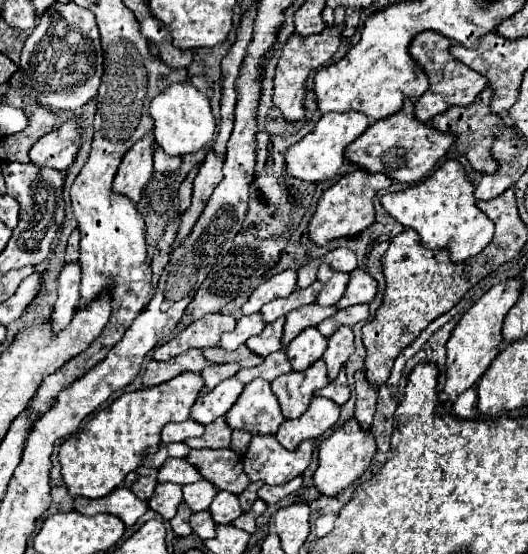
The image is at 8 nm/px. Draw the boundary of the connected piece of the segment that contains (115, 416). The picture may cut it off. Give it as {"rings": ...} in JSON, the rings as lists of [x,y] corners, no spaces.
{"rings":[[[182,373],[162,385],[144,387],[120,395],[110,407],[98,411],[78,433],[60,445],[62,479],[72,497],[106,497],[124,477],[142,465],[148,453],[160,447],[160,431],[166,423],[186,421],[204,381],[198,373]]]}

